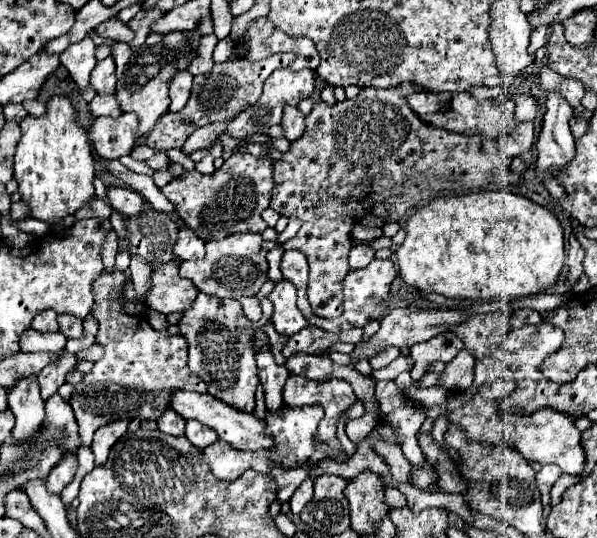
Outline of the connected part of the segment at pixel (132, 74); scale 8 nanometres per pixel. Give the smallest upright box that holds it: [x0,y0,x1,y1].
[110,31,200,135]

